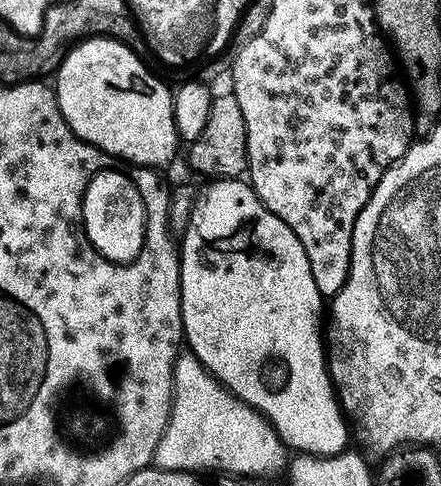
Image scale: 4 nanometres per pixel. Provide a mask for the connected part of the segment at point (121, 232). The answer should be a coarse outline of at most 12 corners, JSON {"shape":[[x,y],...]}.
{"shape":[[127,162],[103,164],[82,202],[92,246],[129,262],[147,202]]}

